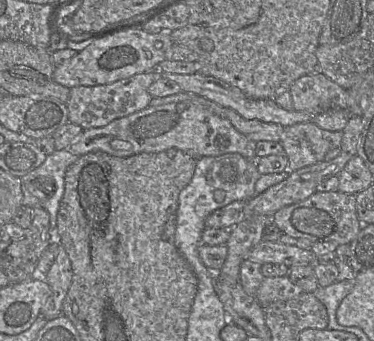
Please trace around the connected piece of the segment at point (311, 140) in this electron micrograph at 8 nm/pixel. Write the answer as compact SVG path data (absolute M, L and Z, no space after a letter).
M313 122L285 127L280 140L288 158L285 172L290 174L303 167L323 162L329 151L340 147L341 141L341 131L328 131Z

